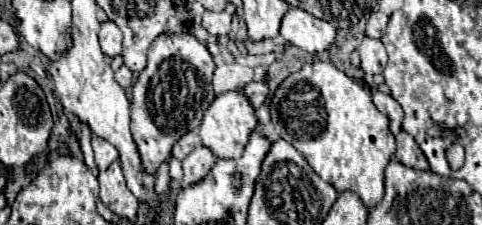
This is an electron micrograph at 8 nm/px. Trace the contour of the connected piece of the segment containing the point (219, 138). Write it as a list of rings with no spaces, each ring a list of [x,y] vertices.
[[[232,90],[216,96],[216,100],[210,104],[200,124],[200,138],[202,138],[202,144],[210,148],[216,158],[240,158],[256,124],[258,120],[254,116],[254,108],[250,106],[248,98],[238,90]]]

